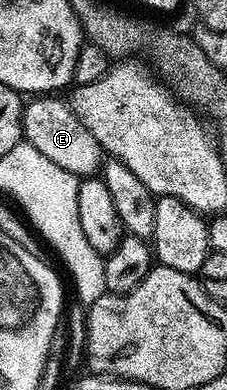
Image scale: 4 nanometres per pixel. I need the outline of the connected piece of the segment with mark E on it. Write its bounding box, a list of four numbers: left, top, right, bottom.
[21,94,103,178]

